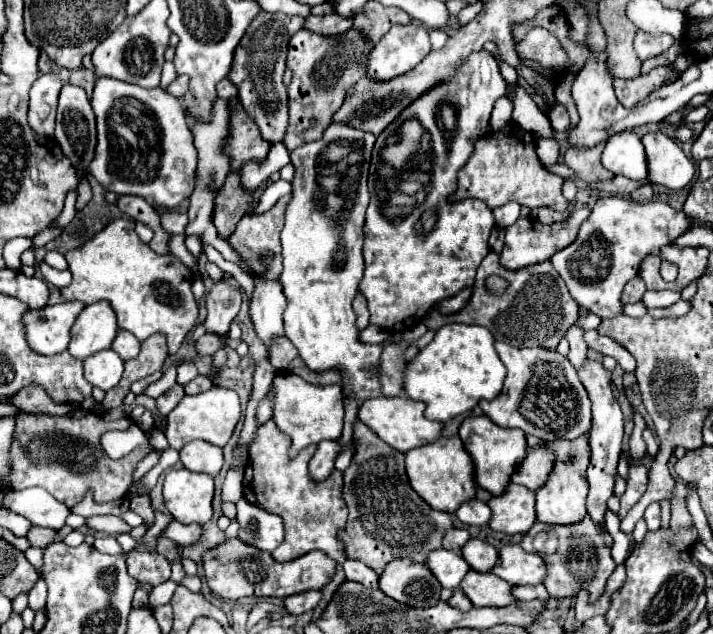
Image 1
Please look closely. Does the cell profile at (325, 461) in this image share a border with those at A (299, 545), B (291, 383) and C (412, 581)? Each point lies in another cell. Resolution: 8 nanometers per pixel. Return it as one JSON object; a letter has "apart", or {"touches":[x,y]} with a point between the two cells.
{"A":{"touches":[310,472]},"B":{"touches":[327,439]},"C":"apart"}

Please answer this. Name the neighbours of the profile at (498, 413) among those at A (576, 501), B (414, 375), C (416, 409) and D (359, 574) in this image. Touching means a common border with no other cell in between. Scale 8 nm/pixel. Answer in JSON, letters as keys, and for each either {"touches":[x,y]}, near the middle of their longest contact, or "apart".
{"A":{"touches":[568,439]},"B":{"touches":[504,378]},"C":"apart","D":"apart"}

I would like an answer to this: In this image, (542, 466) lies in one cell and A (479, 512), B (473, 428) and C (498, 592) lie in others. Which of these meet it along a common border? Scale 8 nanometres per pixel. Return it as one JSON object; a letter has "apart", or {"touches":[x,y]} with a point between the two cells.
{"A":"apart","B":{"touches":[517,467]},"C":"apart"}

